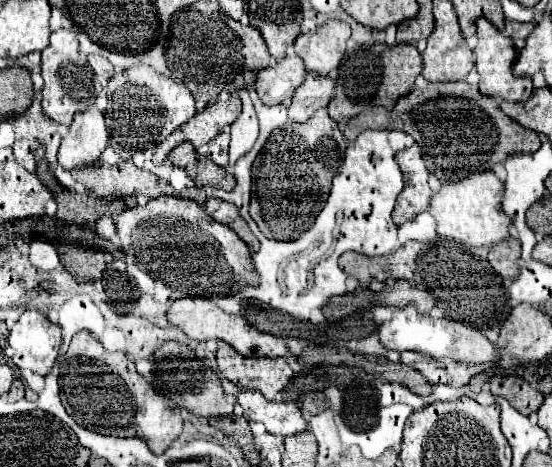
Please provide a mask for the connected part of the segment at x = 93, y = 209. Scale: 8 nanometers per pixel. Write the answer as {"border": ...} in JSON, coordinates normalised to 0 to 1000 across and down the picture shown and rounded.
{"border":[[[87,377],[80,394],[94,407],[101,433],[105,433],[105,454],[101,467],[112,475],[134,475],[134,480],[159,480],[163,471],[174,471],[188,458],[214,458],[228,445],[221,424],[178,424],[163,415],[138,415],[105,394],[98,377]]]}

